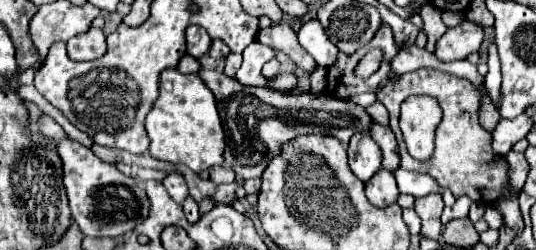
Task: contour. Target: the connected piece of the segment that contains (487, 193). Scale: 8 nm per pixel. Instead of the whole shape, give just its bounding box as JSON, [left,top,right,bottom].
[378,69,510,205]

